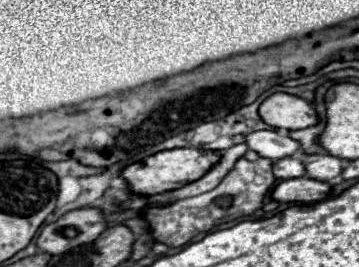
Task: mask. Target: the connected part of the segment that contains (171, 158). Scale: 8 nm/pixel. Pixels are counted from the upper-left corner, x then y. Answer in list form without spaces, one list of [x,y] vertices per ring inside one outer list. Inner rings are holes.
[[[184,147],[184,149],[170,149],[170,151],[160,151],[156,155],[146,157],[140,163],[132,163],[130,167],[126,167],[122,171],[122,177],[128,181],[132,193],[136,195],[158,195],[158,193],[166,193],[172,189],[180,189],[186,183],[198,181],[200,177],[204,177],[216,163],[220,161],[220,153],[204,149],[204,147]]]

